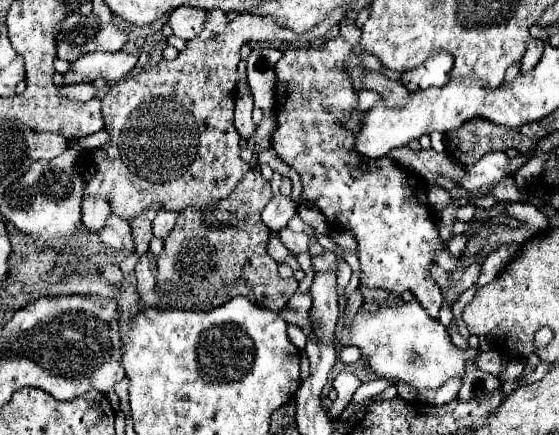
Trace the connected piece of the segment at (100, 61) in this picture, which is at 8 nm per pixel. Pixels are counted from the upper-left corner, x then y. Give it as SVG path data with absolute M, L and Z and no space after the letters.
M125 51L121 53L89 53L81 59L77 59L71 65L71 71L65 75L67 83L81 81L81 79L107 79L109 83L117 83L123 77L129 75L129 71L137 65L137 57L129 55Z

